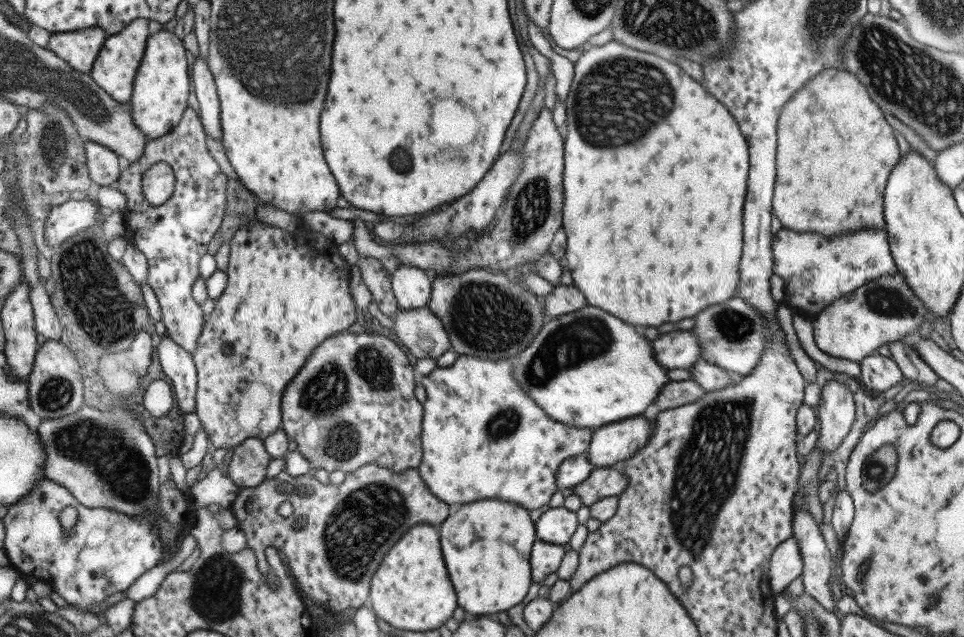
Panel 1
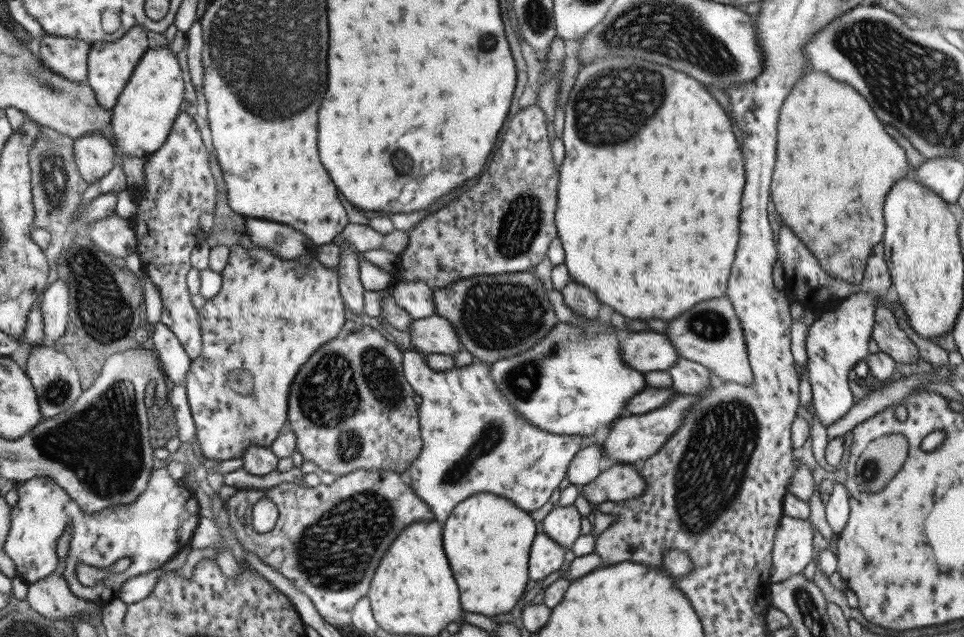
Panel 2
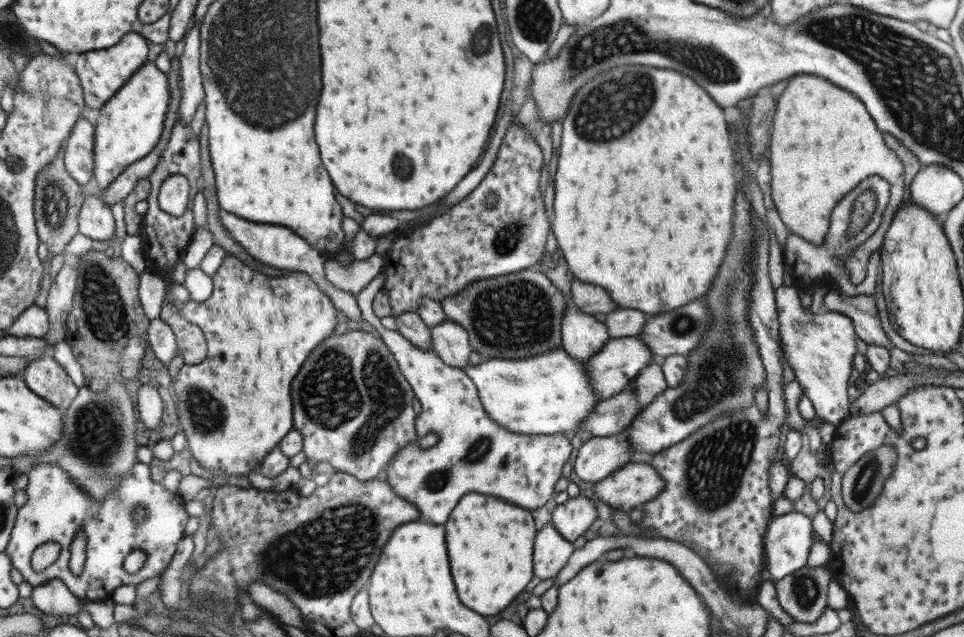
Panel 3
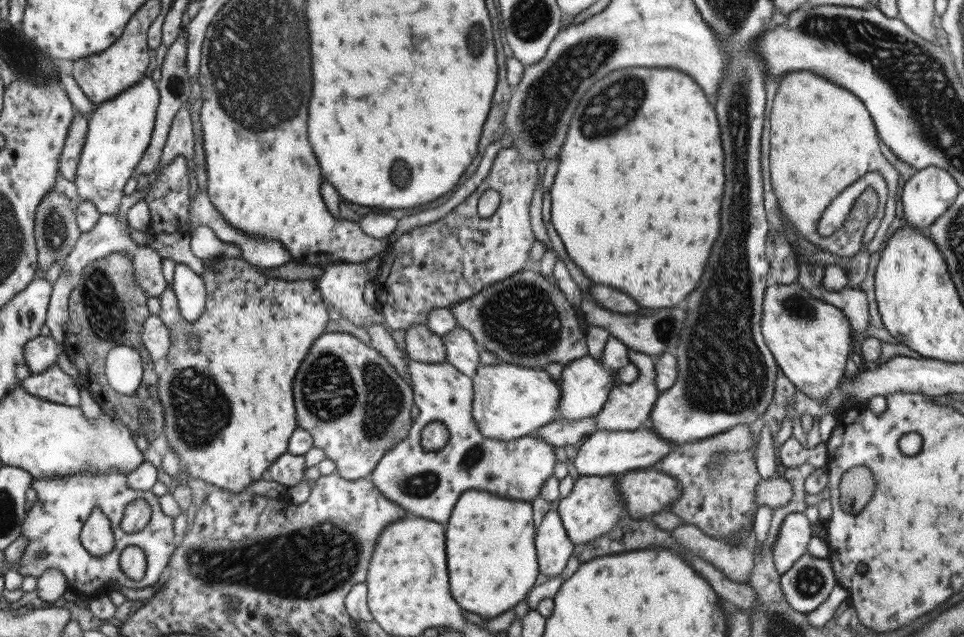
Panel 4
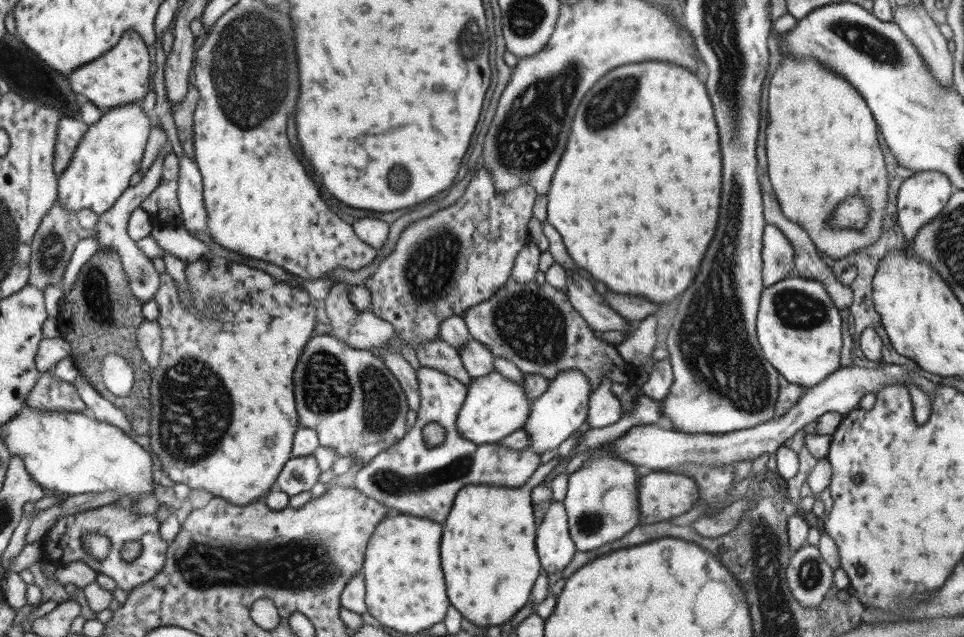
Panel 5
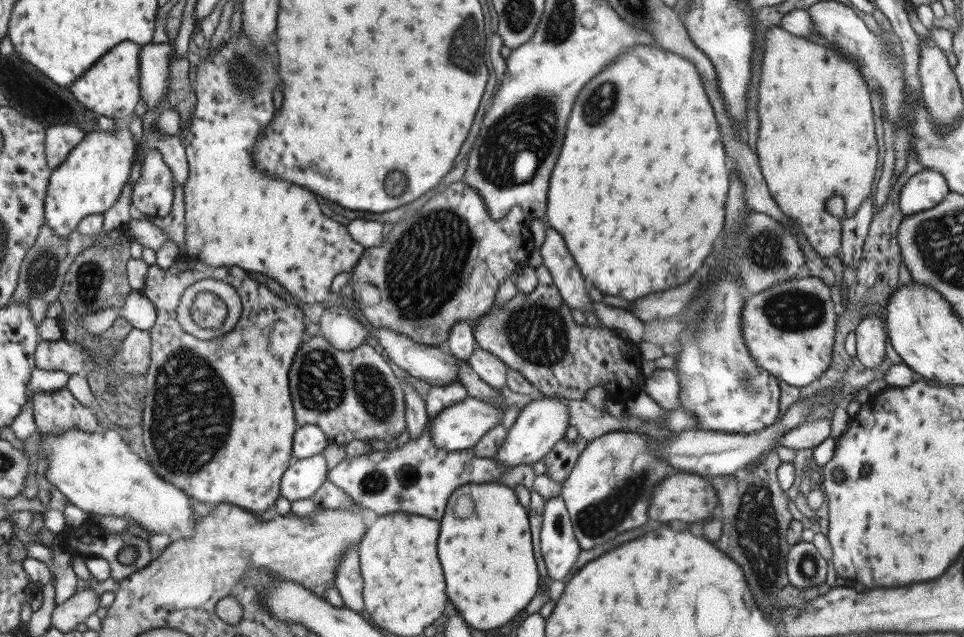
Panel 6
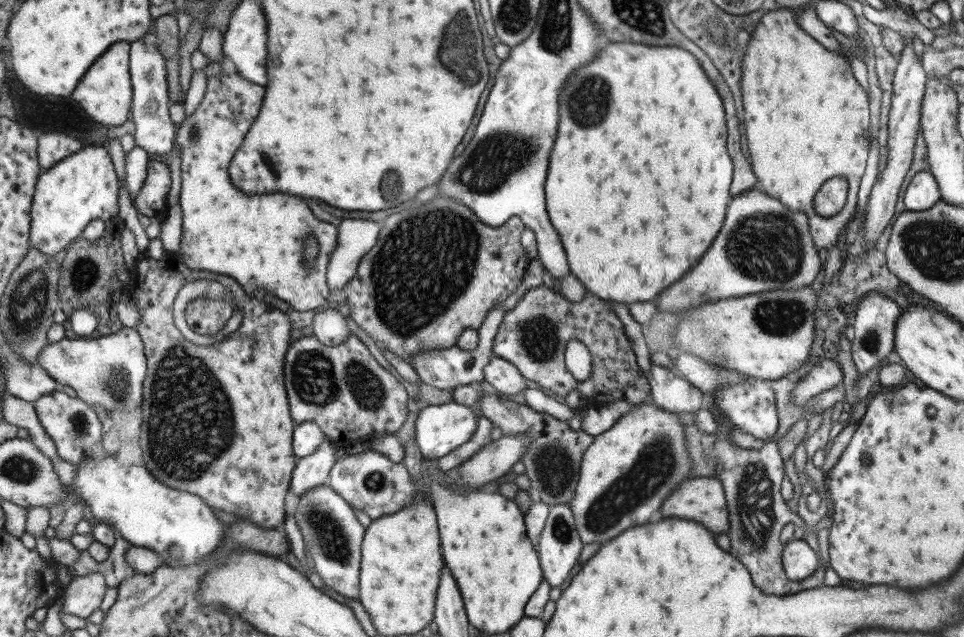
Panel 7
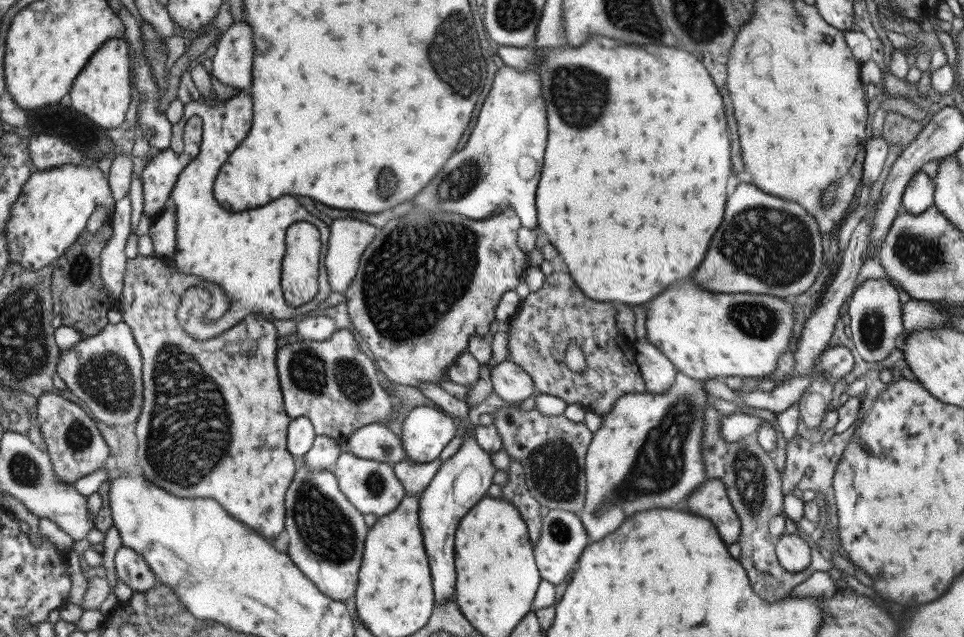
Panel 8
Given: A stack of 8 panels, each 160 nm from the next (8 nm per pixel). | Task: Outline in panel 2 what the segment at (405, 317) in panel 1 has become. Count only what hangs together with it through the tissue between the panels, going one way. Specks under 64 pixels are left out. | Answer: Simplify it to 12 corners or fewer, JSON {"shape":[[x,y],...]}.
{"shape":[[433,315],[412,320],[413,350],[425,355],[457,354],[452,324]]}

